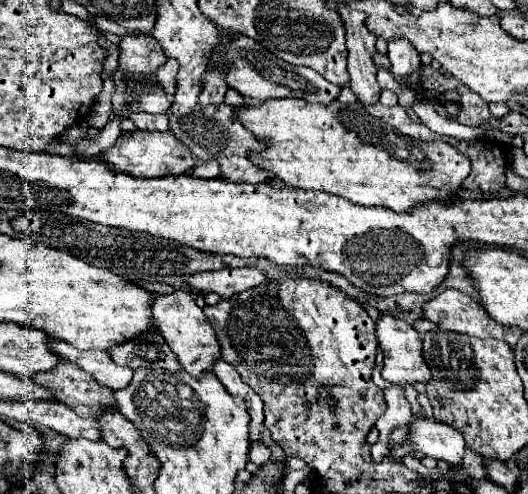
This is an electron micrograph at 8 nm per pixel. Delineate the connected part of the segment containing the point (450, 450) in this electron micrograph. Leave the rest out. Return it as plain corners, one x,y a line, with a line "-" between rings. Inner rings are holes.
415,418
409,424
409,436
425,456
445,460
451,468
461,468
461,446
465,446
465,440
455,428
433,418

